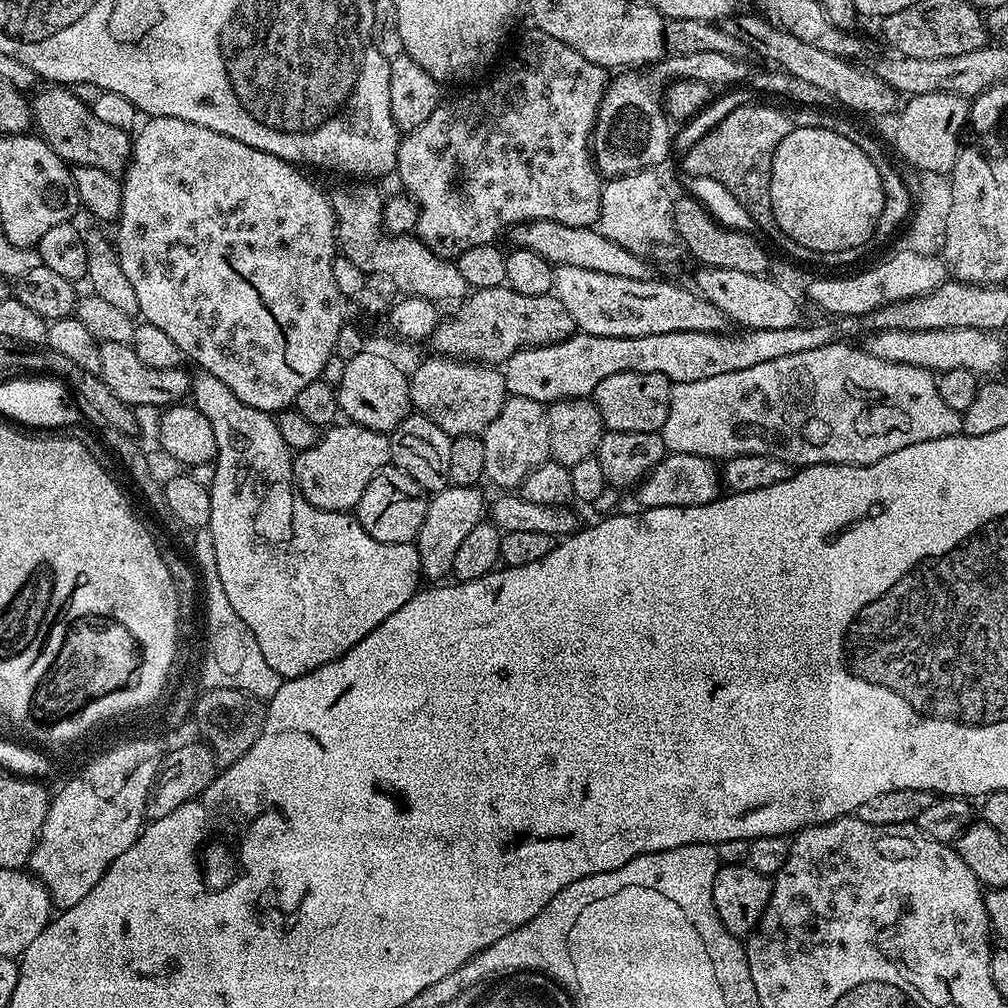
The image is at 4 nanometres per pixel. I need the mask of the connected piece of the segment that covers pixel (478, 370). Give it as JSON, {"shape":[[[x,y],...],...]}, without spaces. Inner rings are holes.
{"shape":[[[439,354],[429,357],[429,360],[422,361],[410,372],[408,385],[413,409],[419,415],[430,418],[430,422],[434,422],[434,426],[441,428],[447,436],[480,436],[488,429],[490,422],[494,422],[494,418],[502,414],[502,406],[509,398],[503,371],[490,364],[458,360]]]}

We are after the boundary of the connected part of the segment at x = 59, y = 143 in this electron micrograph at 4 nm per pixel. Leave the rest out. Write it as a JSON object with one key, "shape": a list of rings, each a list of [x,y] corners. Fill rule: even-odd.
{"shape":[[[71,87],[42,88],[30,100],[30,120],[40,139],[45,140],[69,165],[94,166],[97,170],[106,170],[106,174],[119,177],[127,168],[132,154],[129,133],[96,118],[89,105],[74,98]]]}

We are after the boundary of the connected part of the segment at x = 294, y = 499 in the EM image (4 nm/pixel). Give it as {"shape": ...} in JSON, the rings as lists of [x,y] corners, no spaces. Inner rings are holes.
{"shape":[[[203,370],[192,376],[190,389],[195,408],[206,414],[214,430],[216,473],[210,486],[210,522],[207,531],[214,542],[218,578],[230,606],[246,622],[262,650],[262,658],[282,678],[305,676],[326,662],[334,662],[350,646],[362,642],[398,606],[406,606],[422,584],[415,543],[378,542],[362,530],[355,515],[318,510],[306,502],[292,477],[293,449],[278,434],[275,419],[254,406],[246,406],[219,378]]]}

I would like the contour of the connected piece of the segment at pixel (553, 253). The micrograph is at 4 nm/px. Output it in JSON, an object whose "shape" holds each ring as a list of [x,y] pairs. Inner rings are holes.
{"shape":[[[535,220],[529,224],[517,224],[511,229],[512,244],[517,248],[534,250],[534,254],[546,258],[546,262],[561,268],[562,266],[578,266],[582,270],[598,270],[598,274],[614,274],[618,278],[649,279],[649,261],[642,256],[635,256],[626,246],[618,246],[618,242],[610,242],[595,227],[562,226],[549,220]]]}

